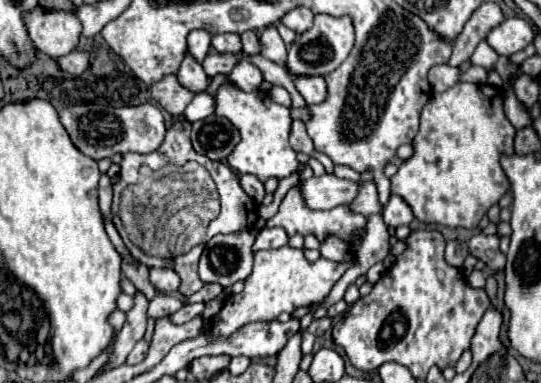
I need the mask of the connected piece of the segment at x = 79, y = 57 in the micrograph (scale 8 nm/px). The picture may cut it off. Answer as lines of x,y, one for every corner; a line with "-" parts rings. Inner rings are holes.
73,50
59,58
59,66
63,70
67,70
69,74
81,74
81,72
85,72
85,68
89,64
89,56
91,54
87,50

